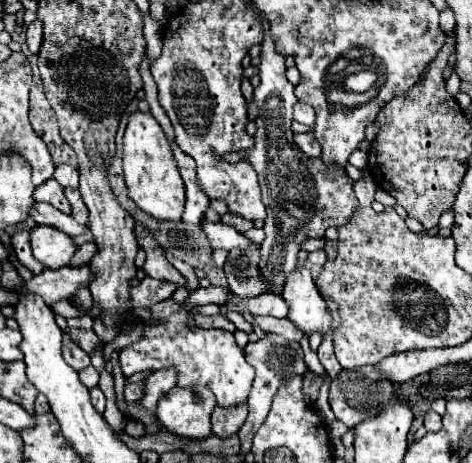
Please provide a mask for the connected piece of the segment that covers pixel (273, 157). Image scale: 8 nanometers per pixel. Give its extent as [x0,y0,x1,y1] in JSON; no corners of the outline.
[232,20,360,294]

